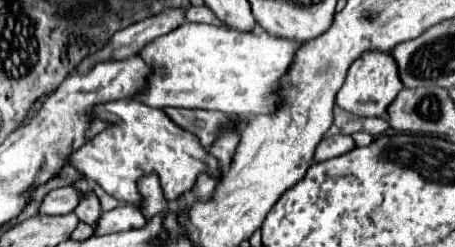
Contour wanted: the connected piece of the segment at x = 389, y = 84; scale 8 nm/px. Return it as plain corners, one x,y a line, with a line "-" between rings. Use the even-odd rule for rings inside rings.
369,50
369,52
363,52
363,56
359,56
351,64
345,84
337,92
337,104
343,110
355,112
359,116
385,116
389,104
395,100
395,96
399,94
401,88
403,88
403,84
399,80
399,70
397,70
393,56
389,52

